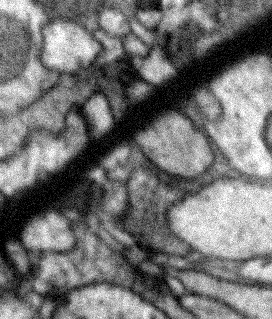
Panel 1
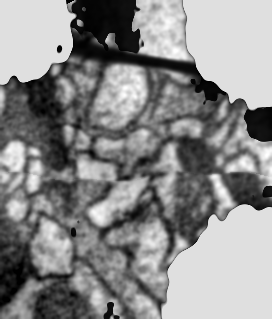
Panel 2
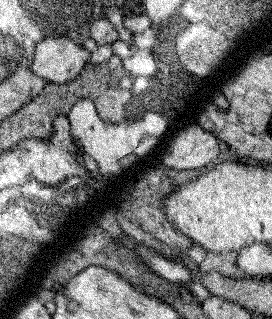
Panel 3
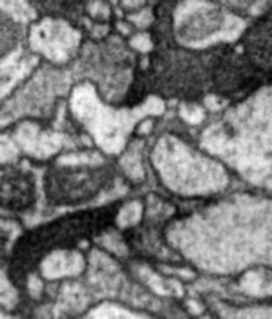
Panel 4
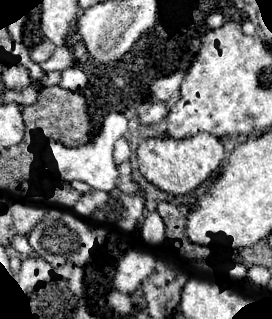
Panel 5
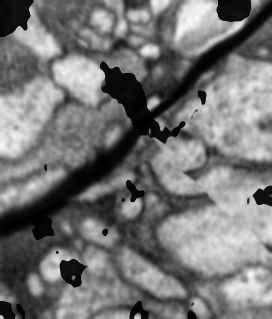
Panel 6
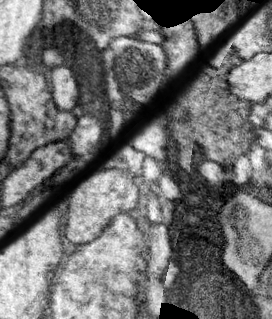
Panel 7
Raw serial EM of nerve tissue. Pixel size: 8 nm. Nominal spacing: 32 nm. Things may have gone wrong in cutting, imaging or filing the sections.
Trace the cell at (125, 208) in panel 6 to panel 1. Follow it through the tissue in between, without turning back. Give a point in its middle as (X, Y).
(118, 202)

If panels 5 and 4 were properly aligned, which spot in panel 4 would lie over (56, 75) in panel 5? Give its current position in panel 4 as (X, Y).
(130, 30)

